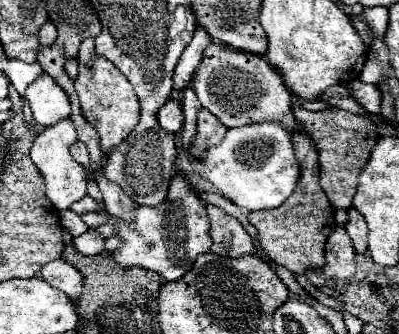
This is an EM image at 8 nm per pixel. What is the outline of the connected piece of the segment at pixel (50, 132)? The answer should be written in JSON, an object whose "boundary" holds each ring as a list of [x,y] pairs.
{"boundary":[[[60,120],[58,124],[44,128],[36,140],[34,146],[30,150],[32,162],[38,166],[38,170],[42,172],[44,180],[46,180],[46,196],[48,200],[58,208],[58,210],[66,210],[70,208],[74,202],[78,202],[80,198],[86,196],[86,182],[88,182],[88,170],[78,164],[72,156],[70,156],[70,146],[76,142],[76,130],[72,120]]]}

